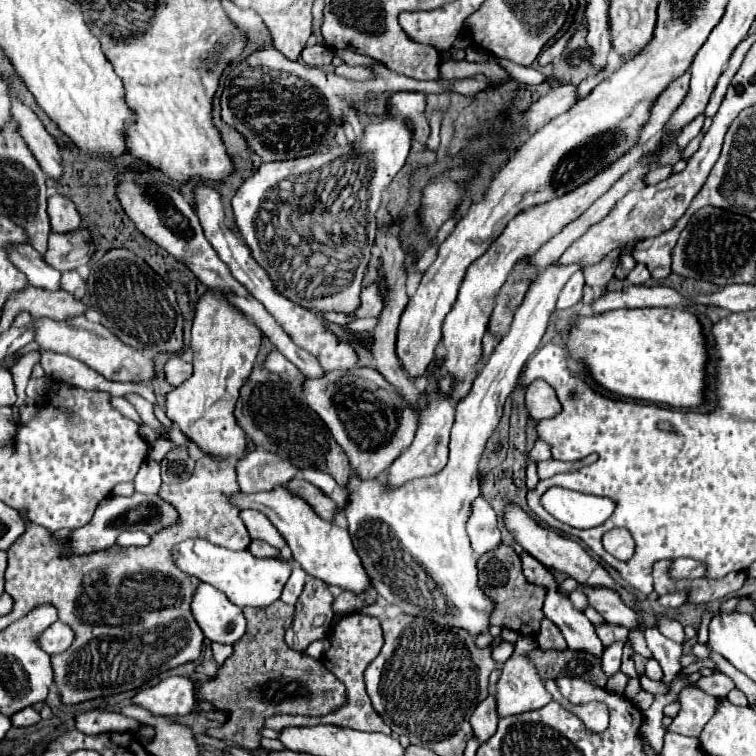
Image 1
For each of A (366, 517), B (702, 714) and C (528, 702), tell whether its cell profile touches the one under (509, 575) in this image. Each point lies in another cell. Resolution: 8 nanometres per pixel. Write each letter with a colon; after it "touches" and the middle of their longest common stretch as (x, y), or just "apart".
A: touches (484, 592)
B: apart
C: touches (528, 636)

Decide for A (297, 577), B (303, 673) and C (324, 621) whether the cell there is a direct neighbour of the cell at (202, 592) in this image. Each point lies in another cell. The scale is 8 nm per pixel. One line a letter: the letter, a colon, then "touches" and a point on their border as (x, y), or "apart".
A: apart
B: touches (245, 626)
C: apart

